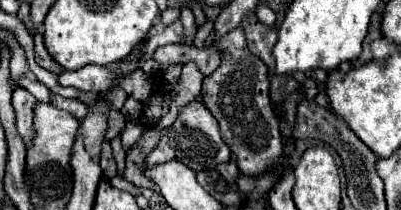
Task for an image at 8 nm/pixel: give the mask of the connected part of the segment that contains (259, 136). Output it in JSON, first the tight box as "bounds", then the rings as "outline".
{"bounds":[201,27,285,175],"outline":[[[243,27],[223,35],[215,43],[221,53],[221,65],[215,73],[203,79],[201,97],[205,107],[219,121],[221,137],[229,145],[233,159],[243,175],[261,175],[271,169],[285,153],[281,125],[269,99],[269,75],[265,63],[247,47]]]}

